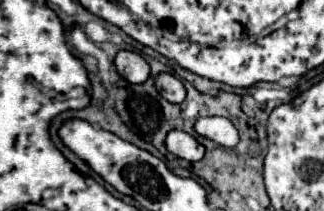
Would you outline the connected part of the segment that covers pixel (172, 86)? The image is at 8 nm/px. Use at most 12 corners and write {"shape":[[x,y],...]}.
{"shape":[[173,74],[155,76],[155,86],[165,100],[179,104],[185,88]]}

